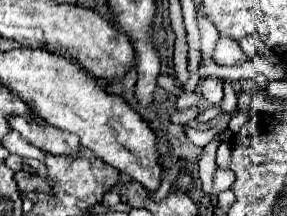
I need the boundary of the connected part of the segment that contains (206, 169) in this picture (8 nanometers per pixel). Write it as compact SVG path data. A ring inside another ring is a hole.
M216 134L214 140L204 146L204 154L198 160L198 172L200 172L200 180L202 180L202 190L206 194L210 194L210 190L212 190L212 174L216 170L216 150L218 150L220 144L222 144L222 136Z

